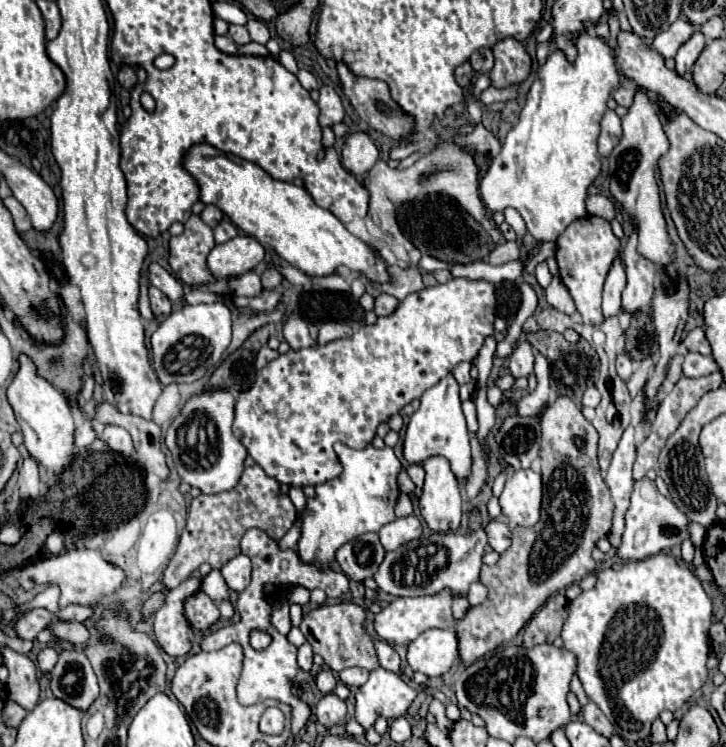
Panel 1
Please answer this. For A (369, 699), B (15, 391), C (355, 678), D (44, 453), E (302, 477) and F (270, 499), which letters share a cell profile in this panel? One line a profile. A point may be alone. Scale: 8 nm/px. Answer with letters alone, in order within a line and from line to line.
A
B D
C
E
F

